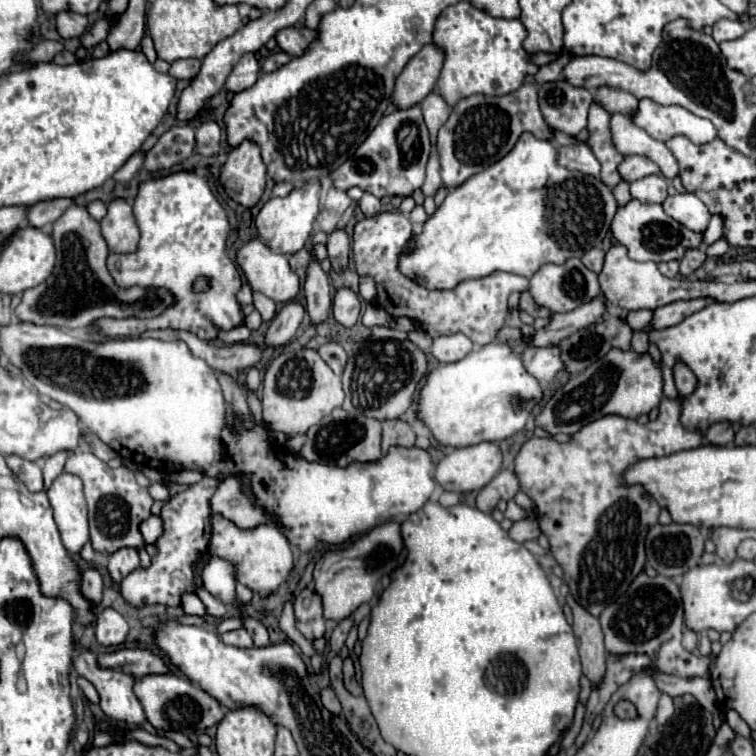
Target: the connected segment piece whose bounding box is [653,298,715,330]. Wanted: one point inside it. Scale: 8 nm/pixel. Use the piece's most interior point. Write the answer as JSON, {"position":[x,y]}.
{"position":[670,314]}

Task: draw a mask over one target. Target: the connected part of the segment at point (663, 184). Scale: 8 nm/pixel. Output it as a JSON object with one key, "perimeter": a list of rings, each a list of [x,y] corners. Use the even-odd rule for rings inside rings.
{"perimeter":[[[659,174],[639,178],[631,184],[631,196],[645,204],[663,204],[667,198],[667,180]]]}

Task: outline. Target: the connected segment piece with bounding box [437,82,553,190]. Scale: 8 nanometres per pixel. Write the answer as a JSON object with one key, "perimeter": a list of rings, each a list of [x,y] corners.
{"perimeter":[[[525,82],[515,92],[505,96],[485,96],[475,94],[459,100],[453,106],[449,120],[443,124],[437,136],[437,150],[441,158],[441,178],[443,184],[451,190],[463,184],[469,176],[481,172],[491,162],[501,160],[511,152],[515,142],[523,132],[535,134],[539,140],[553,142],[553,128],[543,120],[535,98],[535,84]]]}

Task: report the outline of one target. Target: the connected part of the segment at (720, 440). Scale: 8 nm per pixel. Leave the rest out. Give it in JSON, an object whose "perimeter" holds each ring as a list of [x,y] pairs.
{"perimeter":[[[717,422],[717,424],[709,426],[709,430],[705,432],[705,438],[707,438],[707,442],[711,442],[711,444],[725,446],[725,444],[733,442],[735,432],[733,432],[733,428],[731,428],[731,422]]]}

